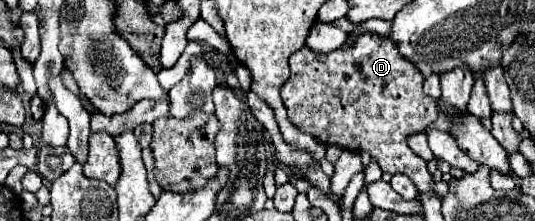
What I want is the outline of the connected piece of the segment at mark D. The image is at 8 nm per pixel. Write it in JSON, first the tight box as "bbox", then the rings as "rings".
{"bbox":[282,32,438,194],"rings":[[[366,32],[354,41],[347,39],[342,48],[334,50],[334,54],[316,54],[304,46],[290,56],[290,68],[292,74],[282,86],[282,102],[288,110],[290,122],[298,130],[312,134],[322,144],[334,144],[352,152],[368,152],[378,160],[382,172],[406,174],[410,180],[414,180],[420,194],[434,194],[430,188],[434,180],[426,168],[426,160],[414,154],[406,140],[410,134],[424,132],[438,118],[436,102],[422,92],[424,76],[398,52],[394,40]]]}

